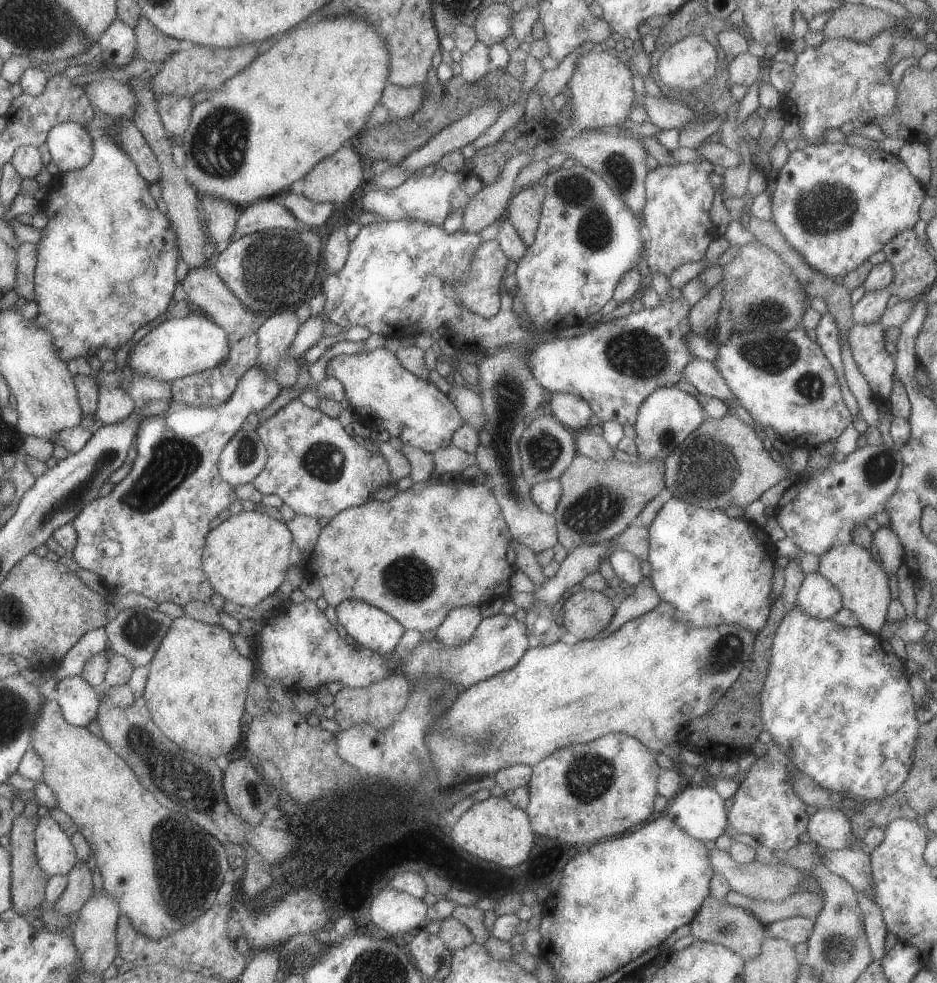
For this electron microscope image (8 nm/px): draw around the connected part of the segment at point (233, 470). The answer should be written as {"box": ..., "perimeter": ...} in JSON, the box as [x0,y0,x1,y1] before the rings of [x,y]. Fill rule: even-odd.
{"box":[219,429,267,487],"perimeter":[[[240,429],[219,458],[221,477],[233,487],[253,482],[267,463],[267,448],[257,431]]]}

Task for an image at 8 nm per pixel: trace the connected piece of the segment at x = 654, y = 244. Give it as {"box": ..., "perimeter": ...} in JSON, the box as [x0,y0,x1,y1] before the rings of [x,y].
{"box":[642,158,718,277],"perimeter":[[[701,158],[694,162],[677,162],[675,165],[659,164],[648,171],[642,222],[647,235],[645,259],[651,273],[668,277],[679,266],[706,258],[710,242],[718,237],[718,229],[710,217],[714,202],[710,173],[714,167],[712,162]]]}

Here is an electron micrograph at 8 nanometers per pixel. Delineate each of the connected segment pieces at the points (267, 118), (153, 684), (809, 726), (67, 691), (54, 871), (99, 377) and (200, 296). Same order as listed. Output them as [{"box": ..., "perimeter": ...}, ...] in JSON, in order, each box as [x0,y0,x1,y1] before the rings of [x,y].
[{"box":[181,13,391,209],"perimeter":[[[354,13],[338,15],[338,18],[324,17],[320,20],[317,17],[309,25],[296,26],[289,32],[286,38],[275,40],[272,48],[256,57],[243,71],[223,82],[211,96],[193,107],[191,123],[182,136],[186,162],[181,171],[188,182],[196,187],[200,198],[204,195],[223,198],[224,201],[234,203],[238,209],[254,204],[261,198],[276,198],[286,193],[293,182],[304,178],[322,159],[347,145],[353,136],[364,132],[369,126],[369,116],[381,102],[383,90],[389,83],[391,52],[387,49],[386,39],[376,29],[371,28],[371,22],[366,17],[355,17]]]},{"box":[143,617,255,758],"perimeter":[[[178,617],[169,626],[149,663],[143,697],[152,721],[178,746],[210,758],[228,754],[244,740],[242,716],[255,664],[236,650],[232,633],[190,617]]]},{"box":[761,602,919,803],"perimeter":[[[797,602],[785,613],[780,621],[773,638],[771,663],[761,692],[761,723],[764,730],[772,735],[772,743],[779,746],[783,753],[795,764],[801,773],[807,774],[815,785],[828,789],[830,792],[842,793],[844,797],[862,801],[863,803],[882,800],[885,796],[895,793],[907,779],[913,767],[915,757],[915,744],[918,736],[919,722],[916,719],[916,704],[910,690],[910,675],[906,672],[905,662],[894,652],[888,639],[879,634],[867,631],[864,627],[845,627],[838,624],[833,618],[819,619],[811,617],[799,608]]]},{"box":[53,675,101,727],"perimeter":[[[82,675],[59,680],[53,696],[70,724],[88,727],[96,720],[101,703],[100,694],[98,688],[86,682]]]},{"box":[35,815,79,877],"perimeter":[[[52,815],[38,817],[35,851],[39,865],[49,877],[68,875],[79,860],[71,838]]]},{"box":[93,368,136,424],"perimeter":[[[117,368],[113,372],[100,370],[93,378],[99,384],[99,399],[95,420],[98,424],[114,424],[129,417],[136,408],[134,399],[127,390],[118,382],[123,380],[122,369]]]},{"box":[183,265,270,337],"perimeter":[[[200,265],[190,269],[183,280],[183,289],[187,294],[187,300],[198,306],[199,310],[212,316],[212,320],[219,324],[228,334],[245,337],[256,333],[259,326],[270,316],[270,314],[256,314],[248,310],[246,305],[228,288],[228,285],[221,280],[217,270]]]}]

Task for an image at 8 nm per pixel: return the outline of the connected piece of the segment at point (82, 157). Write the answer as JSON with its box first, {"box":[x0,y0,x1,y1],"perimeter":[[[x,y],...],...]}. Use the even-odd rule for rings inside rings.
{"box":[46,121,94,173],"perimeter":[[[72,121],[53,126],[46,144],[61,173],[87,167],[94,156],[92,133]]]}

